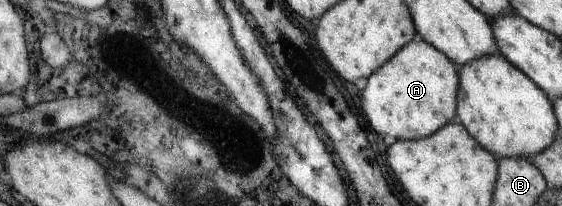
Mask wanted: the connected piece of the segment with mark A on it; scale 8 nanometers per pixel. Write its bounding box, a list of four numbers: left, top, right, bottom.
[361,40,460,141]

